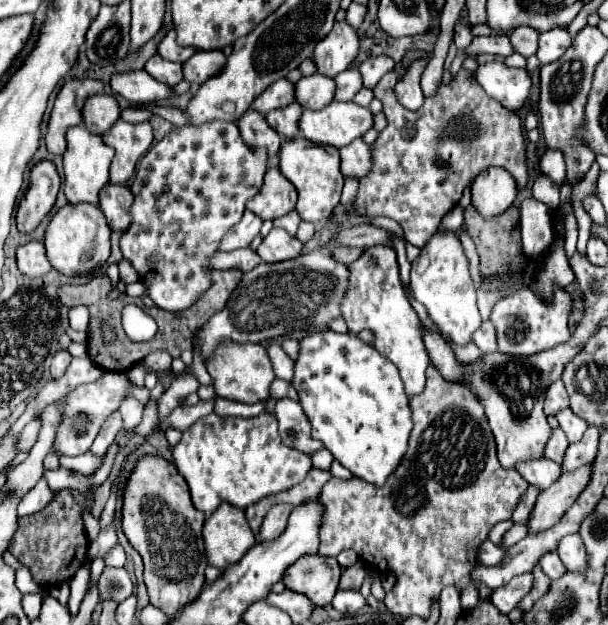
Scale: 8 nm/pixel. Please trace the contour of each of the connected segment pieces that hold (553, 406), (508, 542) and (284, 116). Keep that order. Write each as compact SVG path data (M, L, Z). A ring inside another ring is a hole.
M555 381L547 389L547 399L545 399L545 415L555 415L557 411L569 407L569 395L563 387L563 381Z
M513 525L513 527L509 529L509 533L503 535L503 543L499 543L499 545L501 545L501 547L511 547L511 545L515 545L519 539L523 539L523 537L527 537L527 527L525 527L525 525Z
M291 103L289 107L271 111L265 119L267 119L269 127L275 129L283 139L297 139L297 137L301 135L299 125L297 125L301 111L303 111L303 109L301 109L299 103Z

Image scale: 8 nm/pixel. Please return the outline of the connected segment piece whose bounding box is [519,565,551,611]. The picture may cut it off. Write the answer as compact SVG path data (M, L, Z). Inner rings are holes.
M535 565L533 567L533 589L519 601L519 609L531 609L533 607L533 603L539 599L539 597L543 597L545 593L547 593L547 589L549 589L549 585L551 585L551 579L547 579L547 575L541 571L541 567L539 565Z

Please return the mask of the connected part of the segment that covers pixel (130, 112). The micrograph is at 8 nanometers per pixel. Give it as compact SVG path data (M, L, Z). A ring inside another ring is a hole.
M127 107L121 111L121 119L127 123L145 123L151 119L151 111L147 107Z

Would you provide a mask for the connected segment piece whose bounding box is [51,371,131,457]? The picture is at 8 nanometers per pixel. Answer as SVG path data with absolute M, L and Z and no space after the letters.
M105 371L105 375L93 383L85 383L85 385L79 385L77 389L69 391L65 397L63 397L63 419L57 427L57 435L55 435L55 441L53 441L53 447L51 451L57 453L57 455L81 455L81 453L87 453L93 439L97 437L99 433L99 427L103 425L103 421L119 409L125 393L127 393L127 387L129 387L129 379L127 379L127 373L117 373L117 371Z

